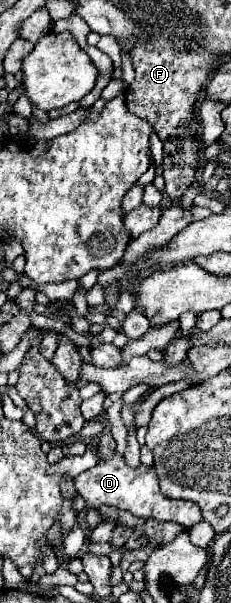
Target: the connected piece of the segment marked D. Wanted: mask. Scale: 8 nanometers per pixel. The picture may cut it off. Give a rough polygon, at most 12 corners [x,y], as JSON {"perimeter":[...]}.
{"perimeter":[[123,456],[81,472],[77,492],[141,518],[201,522],[189,500],[161,494],[151,466],[129,468]]}

